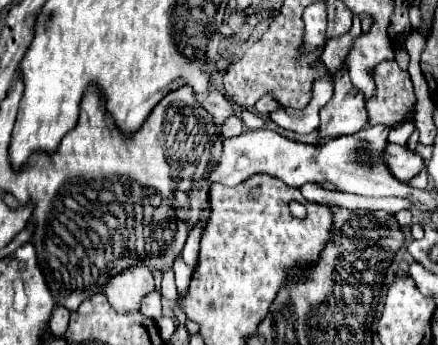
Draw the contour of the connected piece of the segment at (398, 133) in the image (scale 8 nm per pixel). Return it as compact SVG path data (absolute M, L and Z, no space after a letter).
M400 123L400 125L396 125L396 127L390 129L388 143L406 145L406 143L408 143L408 137L412 135L412 131L414 131L414 123Z

